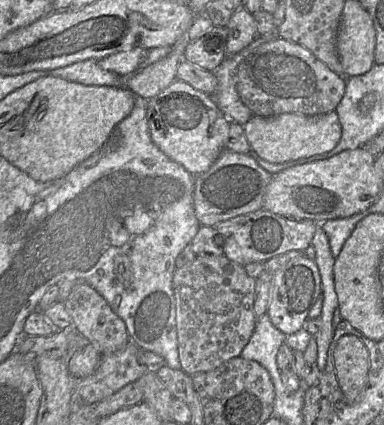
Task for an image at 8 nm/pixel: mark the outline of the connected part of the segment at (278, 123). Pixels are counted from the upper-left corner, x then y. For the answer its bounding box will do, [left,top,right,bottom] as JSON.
[244,111,342,164]

